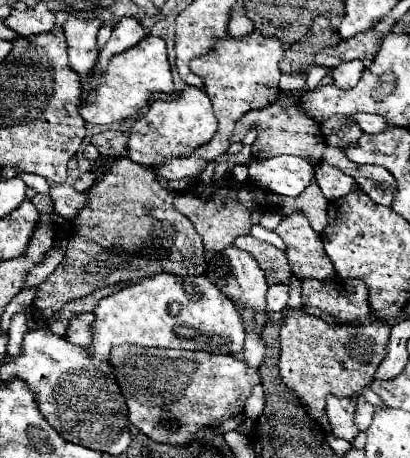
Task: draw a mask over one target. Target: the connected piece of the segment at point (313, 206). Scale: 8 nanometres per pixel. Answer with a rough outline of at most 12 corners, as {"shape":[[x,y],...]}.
{"shape":[[313,182],[299,198],[281,196],[283,214],[303,212],[321,234],[327,226],[327,200]]}

